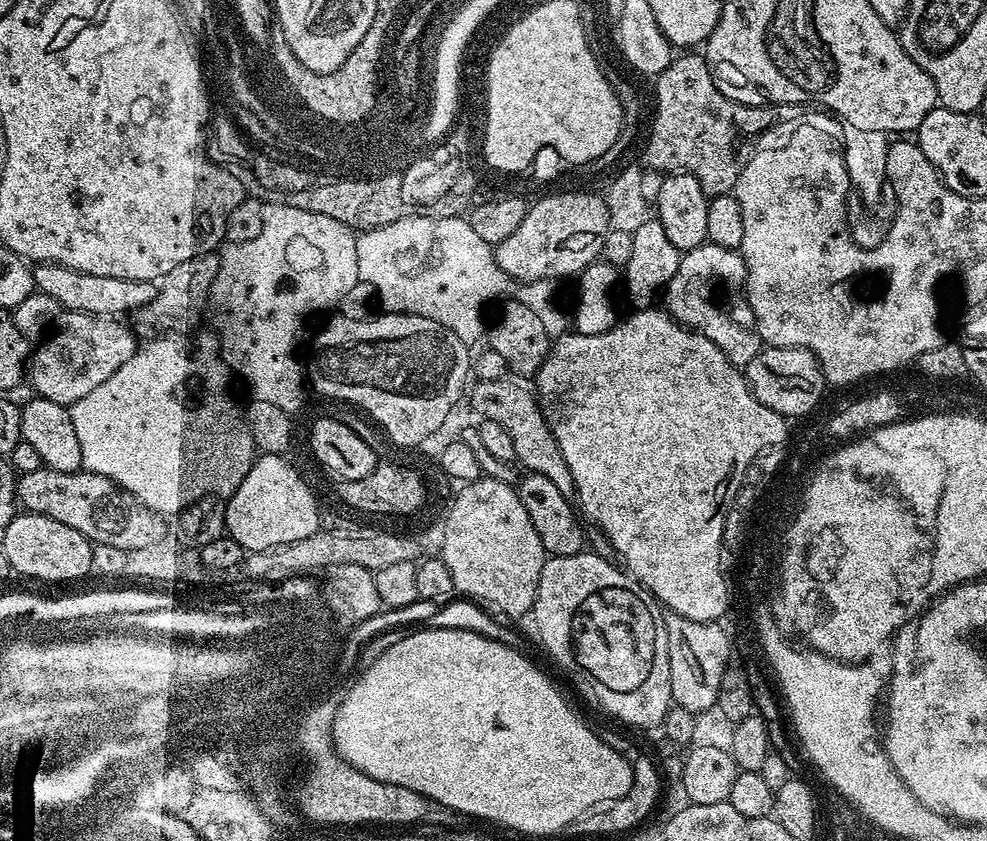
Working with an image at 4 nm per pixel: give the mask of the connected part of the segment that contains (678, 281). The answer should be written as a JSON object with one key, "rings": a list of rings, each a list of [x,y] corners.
{"rings":[[[711,242],[700,244],[698,247],[691,248],[688,252],[681,255],[679,270],[674,274],[670,282],[667,283],[662,293],[662,300],[664,299],[666,304],[664,305],[665,311],[685,328],[700,332],[704,337],[710,338],[720,349],[729,351],[731,349],[730,338],[738,337],[742,330],[739,324],[730,315],[714,314],[714,308],[709,299],[712,294],[712,282],[718,276],[719,280],[724,284],[736,286],[740,283],[741,285],[745,281],[746,275],[747,268],[744,264],[744,258],[737,251],[720,247]]]}

